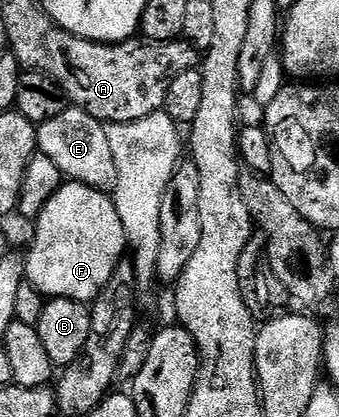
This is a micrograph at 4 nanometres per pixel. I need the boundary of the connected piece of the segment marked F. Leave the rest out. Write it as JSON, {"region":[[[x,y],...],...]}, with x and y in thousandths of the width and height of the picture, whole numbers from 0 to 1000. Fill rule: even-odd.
{"region":[[[227,434],[180,441],[147,487],[103,523],[106,571],[94,600],[77,607],[77,669],[133,715],[192,712],[268,727],[307,695],[354,628],[372,616],[372,580],[360,554],[360,525],[348,525],[342,484],[322,465]]]}

